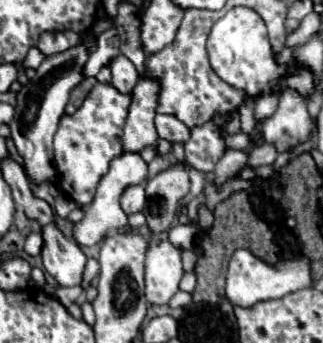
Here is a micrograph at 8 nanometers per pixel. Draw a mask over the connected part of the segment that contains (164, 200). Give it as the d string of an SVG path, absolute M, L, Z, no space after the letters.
M182 162L170 166L168 170L158 172L152 180L146 182L146 206L144 214L152 234L170 230L178 202L190 192L188 170Z

